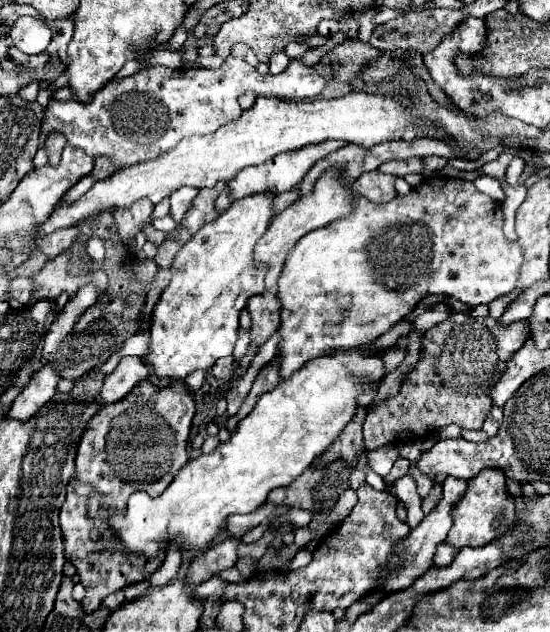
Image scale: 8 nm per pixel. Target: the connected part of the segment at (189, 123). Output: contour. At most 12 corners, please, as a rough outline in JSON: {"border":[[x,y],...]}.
{"border":[[149,67],[93,101],[51,99],[45,135],[125,169],[239,118],[245,91],[307,101],[327,81]]}

